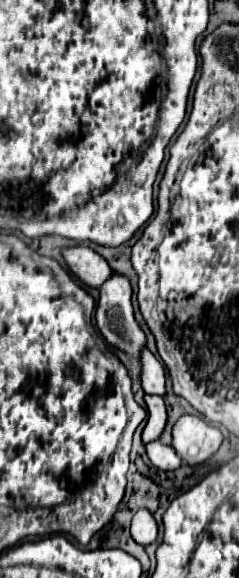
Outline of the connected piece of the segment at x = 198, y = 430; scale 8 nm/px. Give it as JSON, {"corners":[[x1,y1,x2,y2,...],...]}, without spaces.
{"corners":[[181,415,173,425,173,449,187,465,207,461,221,445,223,435,217,427,195,415]]}

